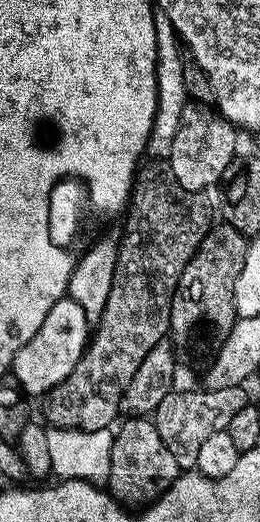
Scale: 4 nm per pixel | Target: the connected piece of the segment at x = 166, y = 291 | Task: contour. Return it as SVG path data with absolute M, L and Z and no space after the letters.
M153 160L148 164L150 166L142 165L138 169L133 180L127 207L129 219L125 222L125 239L120 239L119 242L117 277L113 279L111 296L99 323L101 331L98 334L96 331L95 341L81 355L79 364L71 368L71 376L67 376L67 380L50 390L44 399L44 421L50 427L59 430L108 430L118 421L117 414L122 413L121 396L138 371L139 364L142 364L151 348L155 348L155 344L162 342L170 333L169 313L179 276L183 276L183 268L187 268L191 256L211 229L204 197L200 193L189 193L181 188L164 161Z

